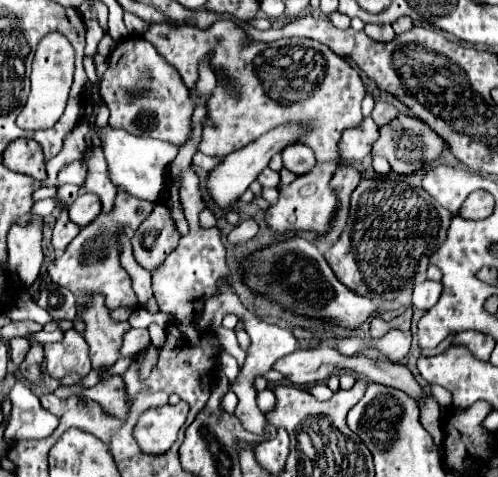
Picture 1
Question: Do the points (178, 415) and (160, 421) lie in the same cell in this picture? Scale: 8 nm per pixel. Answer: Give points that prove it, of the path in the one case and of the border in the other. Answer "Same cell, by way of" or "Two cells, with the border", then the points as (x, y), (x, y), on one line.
Same cell, by way of (169, 414)

